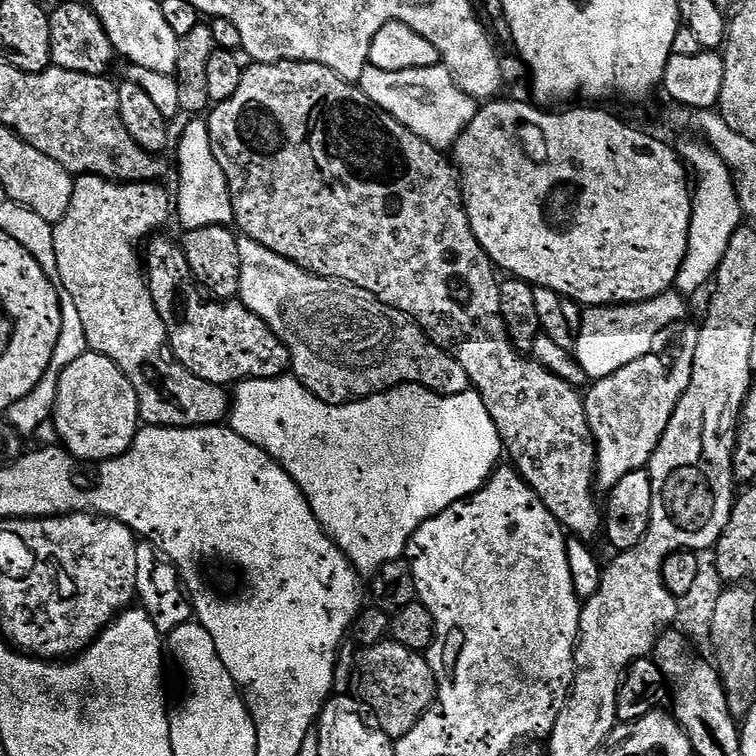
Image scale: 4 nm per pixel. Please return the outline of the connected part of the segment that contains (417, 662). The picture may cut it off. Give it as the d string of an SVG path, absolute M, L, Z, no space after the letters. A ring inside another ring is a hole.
M388 638L383 642L365 647L356 660L356 689L355 695L365 709L372 711L371 719L375 727L384 731L387 736L399 738L405 736L424 716L424 711L430 707L436 699L436 679L432 668L428 664L427 655L410 650L406 646L397 644L395 640Z

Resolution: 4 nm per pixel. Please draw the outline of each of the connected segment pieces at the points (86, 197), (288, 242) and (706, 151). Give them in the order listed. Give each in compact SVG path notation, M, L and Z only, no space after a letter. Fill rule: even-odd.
M83 174L75 177L72 186L72 197L70 198L70 210L66 210L66 214L56 223L52 229L54 234L54 254L56 255L56 265L58 266L59 287L63 291L70 294L70 298L74 298L74 306L78 306L78 314L82 317L82 330L86 330L86 342L89 349L98 354L102 354L106 358L110 358L122 370L122 374L126 374L126 378L130 378L130 382L134 386L134 394L138 394L138 406L140 407L140 418L145 425L154 428L211 428L220 426L229 419L230 416L230 396L221 385L214 382L206 382L202 378L198 378L190 370L186 370L186 366L182 366L177 362L176 356L172 352L170 343L169 325L164 325L161 309L156 307L154 298L148 289L148 277L145 269L142 267L142 256L136 253L136 247L141 244L145 238L151 237L153 234L159 233L160 228L171 217L174 212L174 200L163 188L160 182L117 182L107 180L101 176L85 176Z
M283 60L277 64L249 63L242 74L242 82L238 82L238 90L234 90L230 98L215 105L207 113L206 119L214 158L218 158L218 166L222 166L226 174L235 227L247 239L258 241L262 246L274 250L274 254L282 254L282 258L302 266L306 271L331 280L346 280L349 284L374 294L386 306L396 308L416 321L416 325L424 329L426 335L441 350L451 354L462 366L462 370L466 370L469 385L480 395L482 402L486 402L486 410L490 410L490 418L494 418L494 426L498 426L500 442L507 459L509 456L513 460L509 461L520 473L520 477L535 490L538 498L542 498L546 510L554 514L561 528L585 542L592 542L596 535L601 535L602 512L601 509L600 512L596 509L596 496L592 493L596 484L596 443L592 437L590 422L586 418L584 397L575 387L543 368L538 361L518 352L510 342L506 322L502 322L498 272L486 250L482 250L470 226L460 182L449 157L447 160L444 157L447 155L441 149L430 146L425 140L418 138L418 134L406 130L402 122L395 120L381 108L374 107L370 98L366 98L364 91L355 83L343 80L341 76L334 74L334 70L314 62Z
M707 143L688 144L682 148L682 156L694 177L694 191L692 192L692 217L690 218L690 234L688 235L688 245L686 246L686 258L678 270L674 288L681 296L692 298L699 288L704 288L713 283L716 279L716 271L726 254L726 246L730 246L730 238L742 226L742 213L740 210L740 200L736 196L736 185L732 183L730 169L722 162L722 158L713 148L709 148Z

